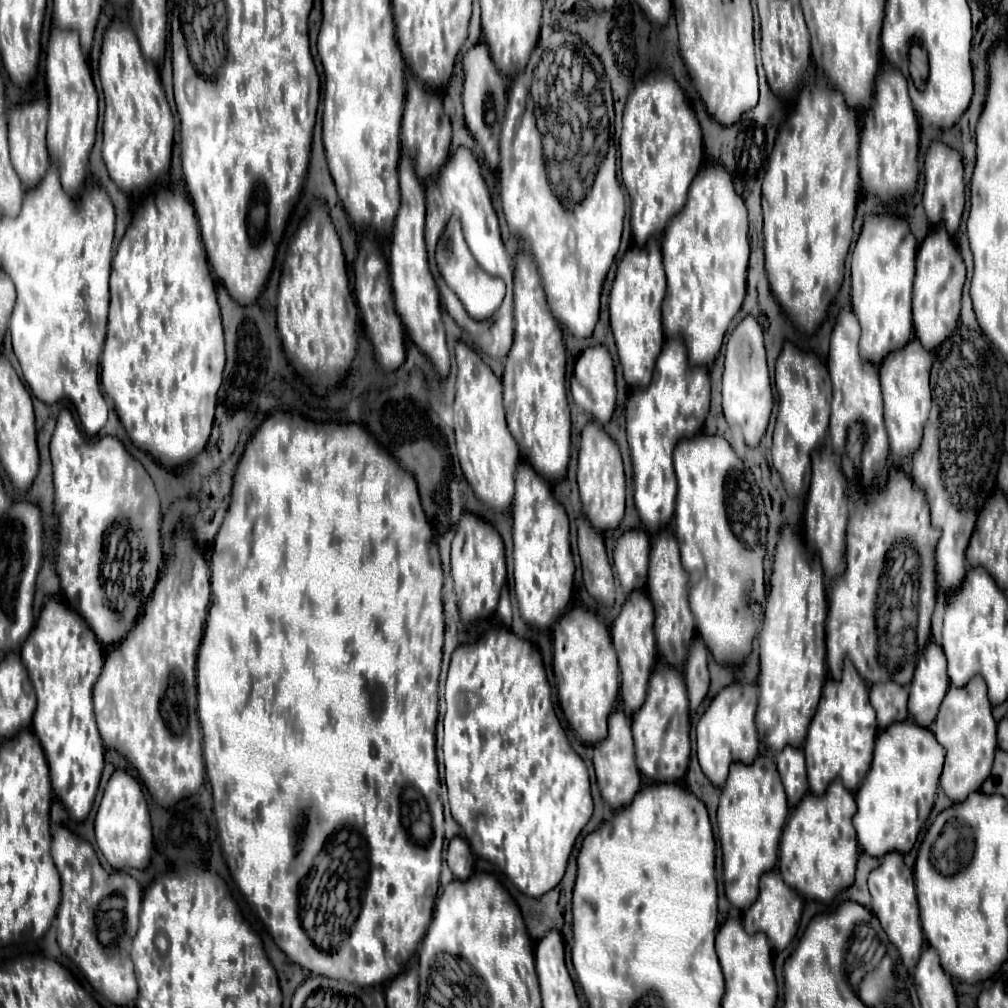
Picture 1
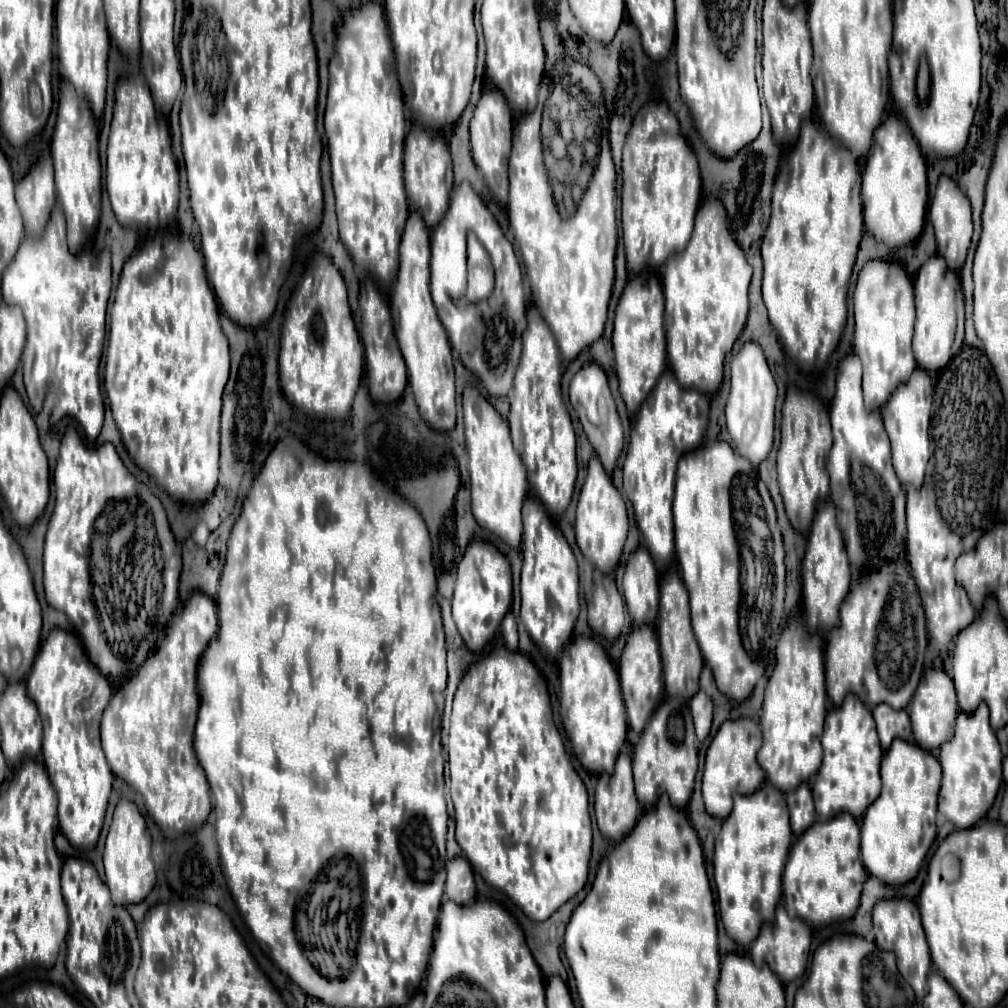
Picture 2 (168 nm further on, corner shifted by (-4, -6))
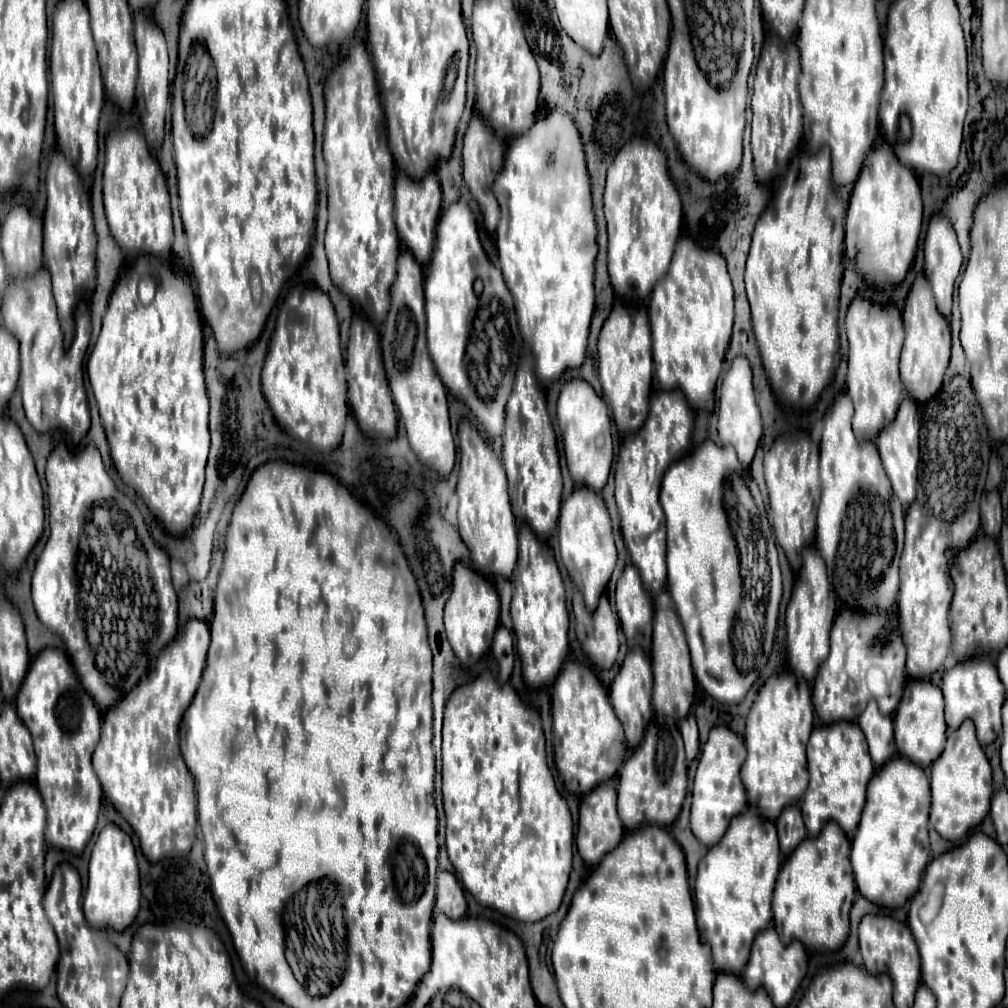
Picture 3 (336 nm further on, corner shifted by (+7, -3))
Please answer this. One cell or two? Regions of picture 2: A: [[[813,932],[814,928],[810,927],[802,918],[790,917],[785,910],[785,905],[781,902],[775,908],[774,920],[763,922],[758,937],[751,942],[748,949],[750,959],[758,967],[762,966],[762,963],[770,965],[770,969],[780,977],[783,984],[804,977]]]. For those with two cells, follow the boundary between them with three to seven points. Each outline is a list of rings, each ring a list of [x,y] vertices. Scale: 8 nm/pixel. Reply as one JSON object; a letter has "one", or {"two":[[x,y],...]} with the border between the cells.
{"A":"one"}

